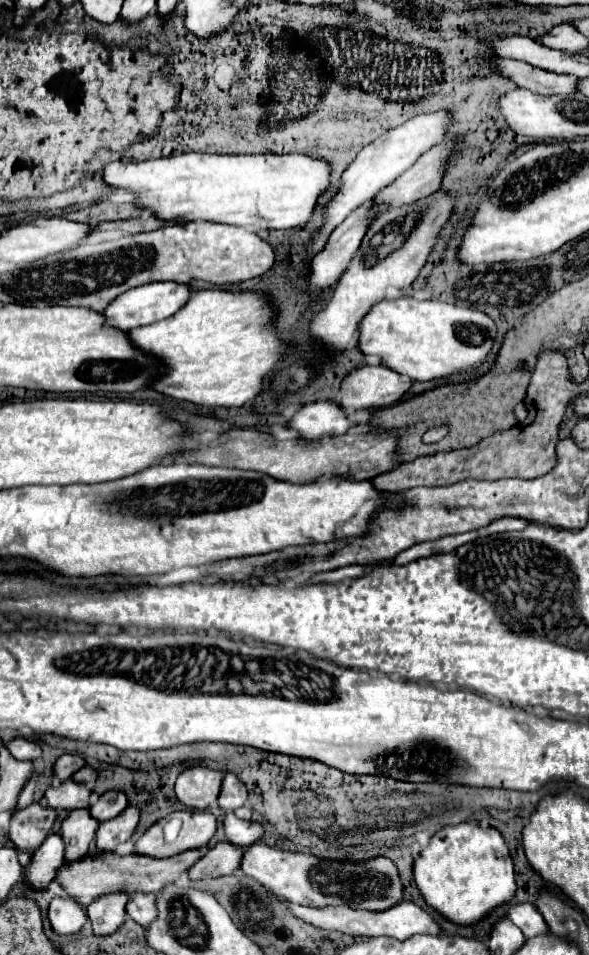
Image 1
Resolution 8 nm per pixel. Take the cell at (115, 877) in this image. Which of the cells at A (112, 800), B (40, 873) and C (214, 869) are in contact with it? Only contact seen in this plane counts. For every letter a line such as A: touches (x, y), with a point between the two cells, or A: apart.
A: apart
B: touches (57, 869)
C: touches (196, 862)

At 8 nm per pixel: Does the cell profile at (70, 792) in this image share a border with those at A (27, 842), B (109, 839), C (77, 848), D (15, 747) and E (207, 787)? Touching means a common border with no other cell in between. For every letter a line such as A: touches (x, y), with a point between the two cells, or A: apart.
A: touches (51, 807)
B: apart
C: touches (79, 808)
D: apart
E: apart

